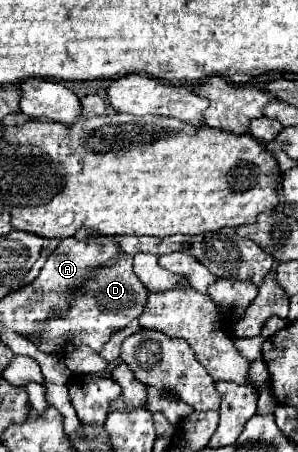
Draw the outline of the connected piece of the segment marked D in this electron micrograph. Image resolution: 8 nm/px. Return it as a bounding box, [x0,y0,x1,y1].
[37,256,149,354]

